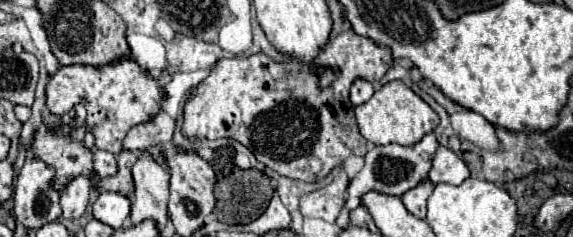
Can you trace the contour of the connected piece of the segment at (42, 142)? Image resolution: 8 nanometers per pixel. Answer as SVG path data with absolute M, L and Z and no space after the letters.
M62 125L58 131L38 129L34 135L34 155L42 155L46 163L54 163L58 167L58 179L54 179L54 187L62 191L66 183L74 175L90 175L92 173L92 153L82 143L70 139L70 127Z

